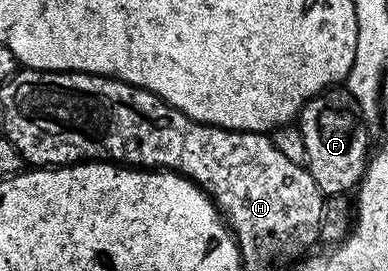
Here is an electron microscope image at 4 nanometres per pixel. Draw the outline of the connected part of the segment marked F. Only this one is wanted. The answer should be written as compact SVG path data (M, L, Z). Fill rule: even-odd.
M331 87L306 102L296 118L298 130L308 151L306 160L316 187L326 197L353 194L366 175L366 163L372 156L370 133L356 99L344 87Z

